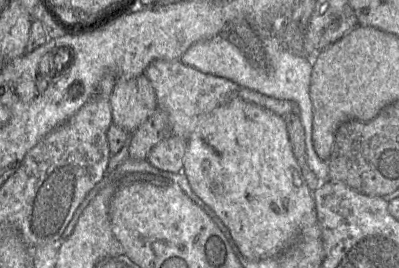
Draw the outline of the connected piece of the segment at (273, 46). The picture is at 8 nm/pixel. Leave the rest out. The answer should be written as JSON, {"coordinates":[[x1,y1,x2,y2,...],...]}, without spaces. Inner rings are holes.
{"coordinates":[[271,30,254,31,259,35,267,56,265,66,254,67,235,45,219,36,193,44,182,55,180,61,200,72,231,80,240,87,279,100,297,103,300,108,300,119,304,126,307,164,320,181,327,181,329,180,328,163,318,157,312,139,313,107,310,98,310,80,313,70,312,58,291,53,282,45,274,32,269,32]]}

